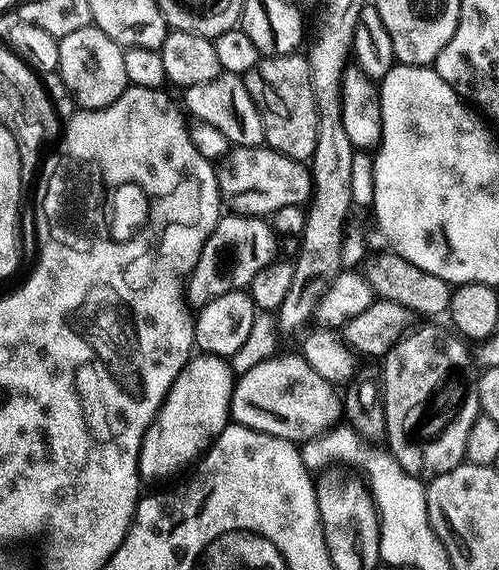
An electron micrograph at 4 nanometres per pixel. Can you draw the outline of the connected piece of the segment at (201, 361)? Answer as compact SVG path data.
M198 352L187 360L166 394L158 415L142 437L142 447L138 453L138 472L143 479L170 478L177 470L185 471L209 447L211 441L217 438L219 432L231 421L230 397L234 395L235 381L235 371L225 357Z

